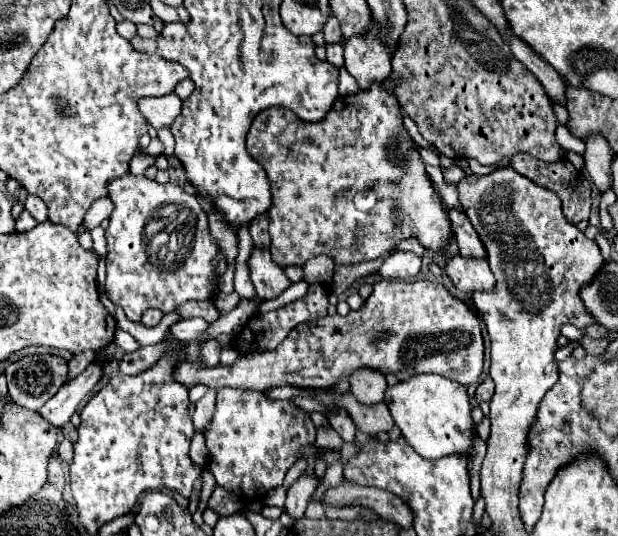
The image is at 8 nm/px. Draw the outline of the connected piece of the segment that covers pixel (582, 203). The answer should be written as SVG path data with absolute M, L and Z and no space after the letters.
M516 154L512 158L512 168L530 178L532 182L556 192L562 200L562 210L564 210L564 218L570 222L570 224L578 224L582 220L588 220L590 216L590 182L586 178L586 174L582 174L580 170L576 170L566 158L554 162L554 164L546 164L546 162L540 162L538 158L532 158L530 154Z

